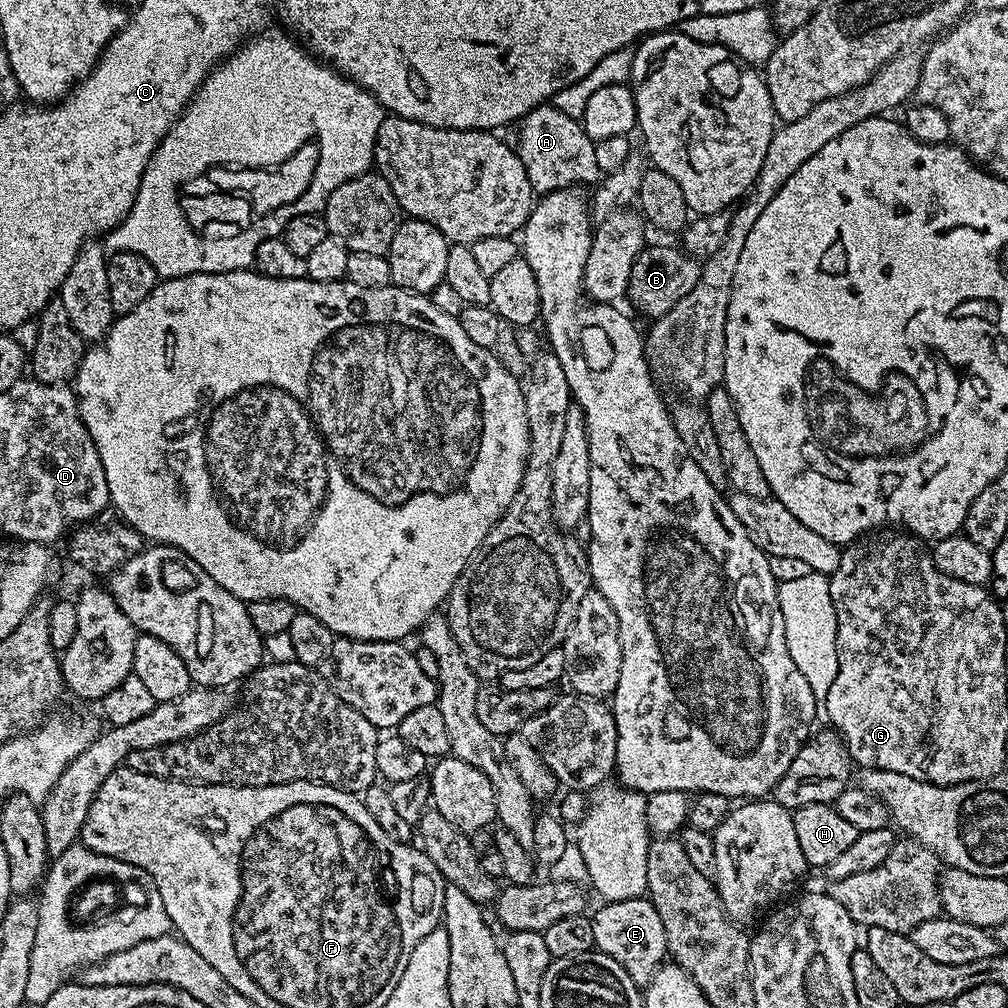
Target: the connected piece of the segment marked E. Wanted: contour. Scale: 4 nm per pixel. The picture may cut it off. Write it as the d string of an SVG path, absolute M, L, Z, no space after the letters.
M647 898L601 903L596 913L591 913L594 930L595 951L606 954L634 978L640 989L645 989L654 978L654 974L665 963L668 956L666 929L662 927L662 918L654 910L652 901Z

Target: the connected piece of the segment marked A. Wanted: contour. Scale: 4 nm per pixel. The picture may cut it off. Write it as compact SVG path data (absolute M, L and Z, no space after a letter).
M551 103L540 104L518 121L514 131L516 131L514 151L526 170L526 178L530 178L533 193L543 194L545 192L557 192L560 188L584 186L580 184L592 186L601 179L602 173L594 155L596 141L588 137L583 123L577 117L562 114L562 110L558 110Z

